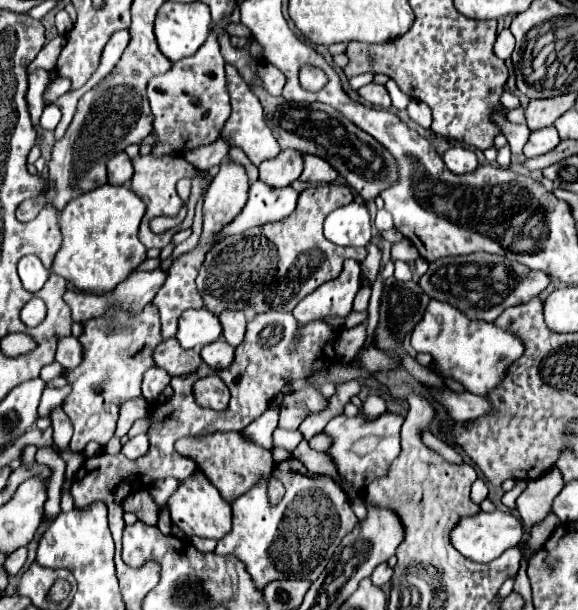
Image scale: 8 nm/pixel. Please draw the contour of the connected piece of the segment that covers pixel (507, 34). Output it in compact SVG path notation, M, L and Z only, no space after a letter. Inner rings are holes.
M504 28L504 30L498 34L498 38L496 38L494 54L496 54L498 58L502 58L502 60L508 60L510 54L512 54L512 50L514 50L514 36L512 36L512 32L510 32L508 28Z

